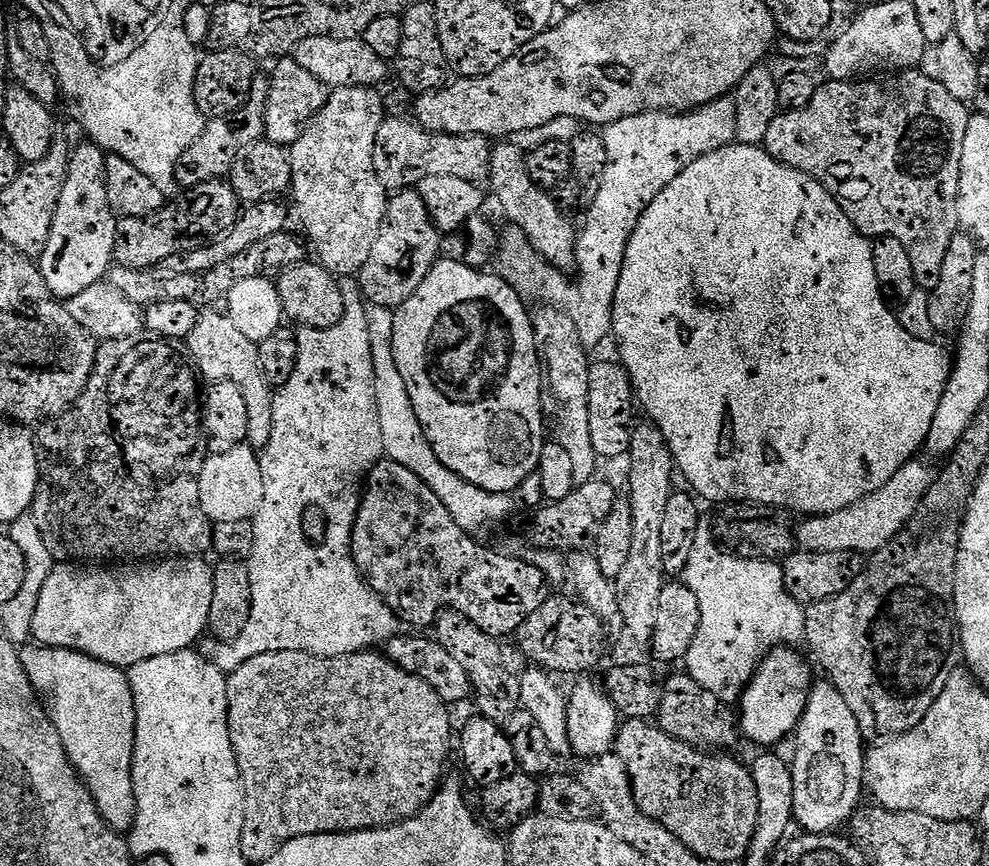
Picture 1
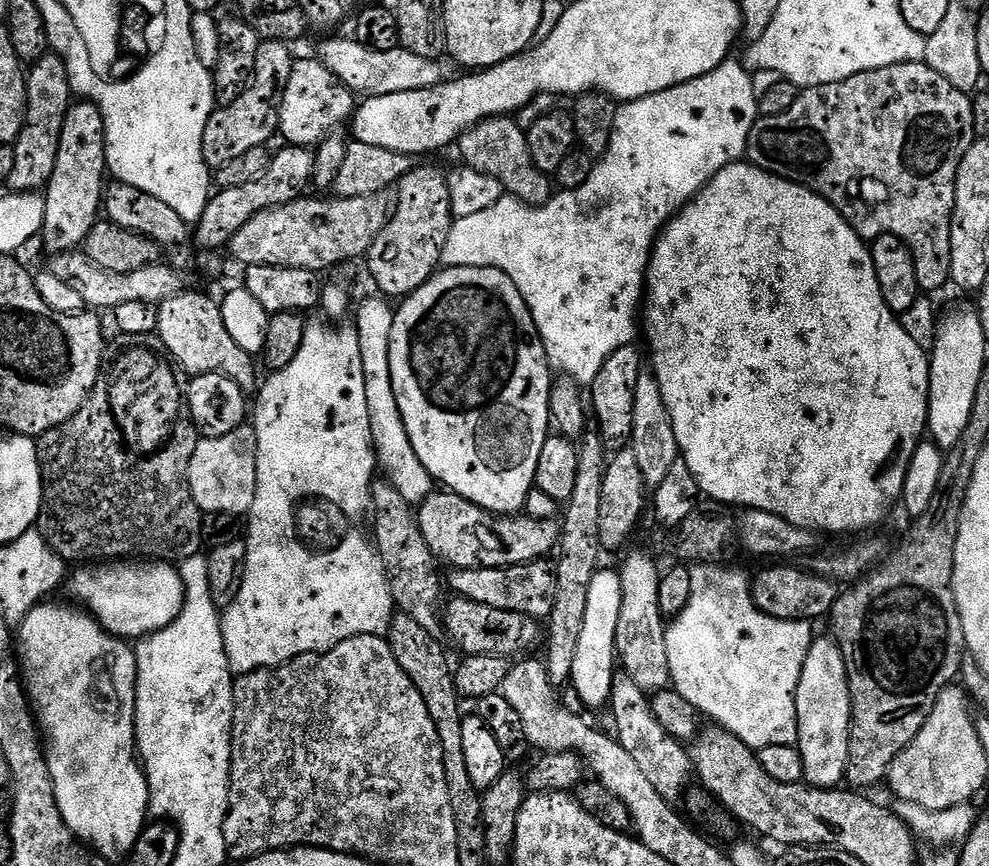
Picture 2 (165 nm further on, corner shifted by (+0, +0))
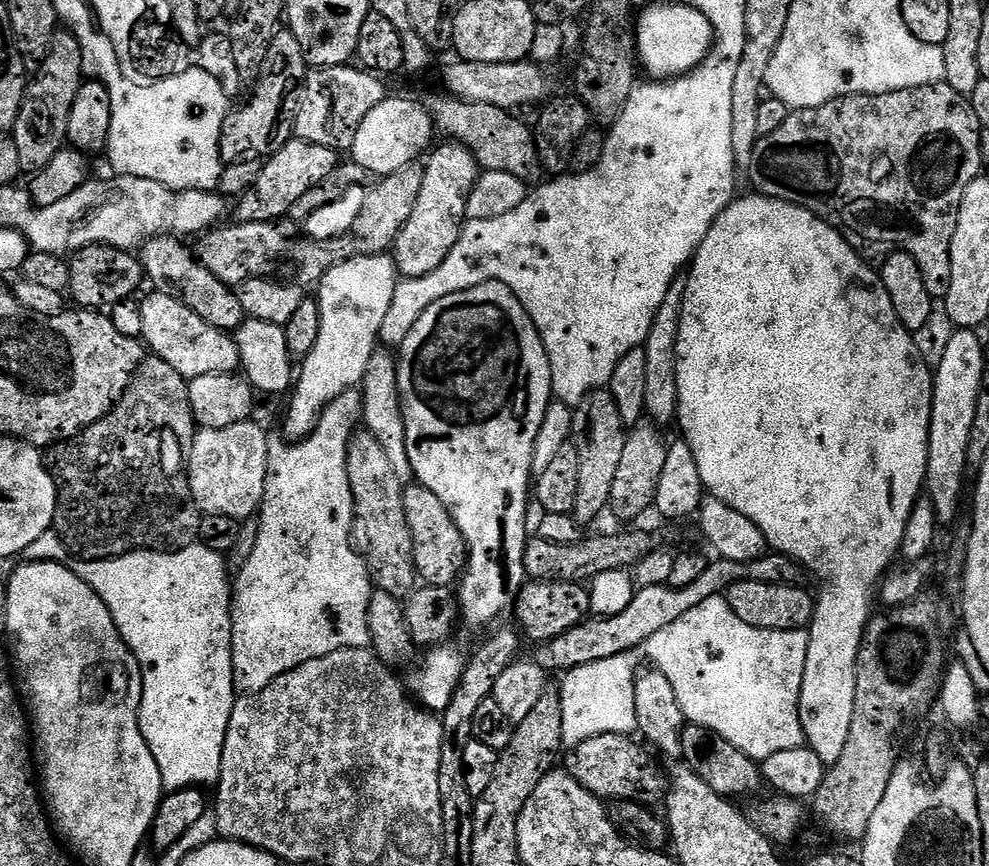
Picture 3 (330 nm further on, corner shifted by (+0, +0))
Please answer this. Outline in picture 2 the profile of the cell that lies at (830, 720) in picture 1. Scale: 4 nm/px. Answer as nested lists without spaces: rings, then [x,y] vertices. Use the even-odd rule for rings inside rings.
[[[813,639],[802,666],[802,678],[796,691],[796,709],[798,710],[798,738],[796,744],[804,763],[804,780],[814,788],[835,789],[839,780],[848,774],[848,747],[852,741],[852,695],[848,685],[848,664],[835,639]]]

